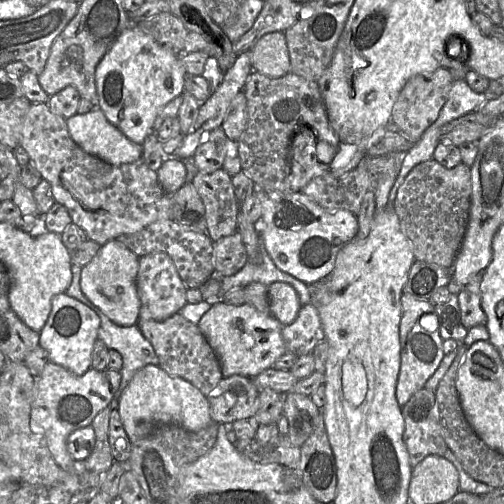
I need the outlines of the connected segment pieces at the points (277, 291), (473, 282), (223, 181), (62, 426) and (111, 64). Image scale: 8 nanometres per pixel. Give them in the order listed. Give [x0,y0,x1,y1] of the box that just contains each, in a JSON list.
[[268,282,302,325],[458,273,487,330],[192,168,240,242],[31,362,121,472],[95,23,186,145]]

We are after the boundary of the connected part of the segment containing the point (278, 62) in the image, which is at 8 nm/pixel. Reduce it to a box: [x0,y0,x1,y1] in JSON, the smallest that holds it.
[250,32,290,78]

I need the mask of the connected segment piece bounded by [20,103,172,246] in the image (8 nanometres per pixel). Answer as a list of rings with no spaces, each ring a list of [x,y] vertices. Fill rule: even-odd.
[[[46,103],[31,104],[24,118],[20,146],[26,150],[42,178],[51,184],[55,201],[67,208],[72,222],[85,231],[88,239],[101,246],[119,236],[137,233],[156,221],[171,218],[172,194],[165,192],[157,172],[151,170],[143,159],[112,165],[85,152],[71,138],[66,119],[54,114]]]

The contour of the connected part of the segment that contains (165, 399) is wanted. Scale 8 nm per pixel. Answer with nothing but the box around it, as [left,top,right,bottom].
[118,364,213,443]

